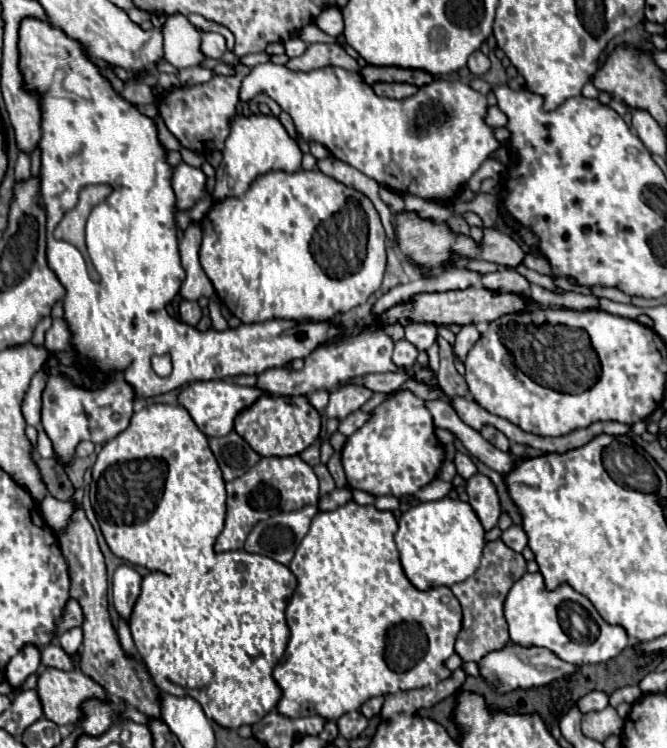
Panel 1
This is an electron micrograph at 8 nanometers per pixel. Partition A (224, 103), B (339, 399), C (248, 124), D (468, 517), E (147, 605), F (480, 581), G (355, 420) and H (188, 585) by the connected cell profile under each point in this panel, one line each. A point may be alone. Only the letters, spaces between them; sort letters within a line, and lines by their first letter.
A
B
C
D
E H
F
G

